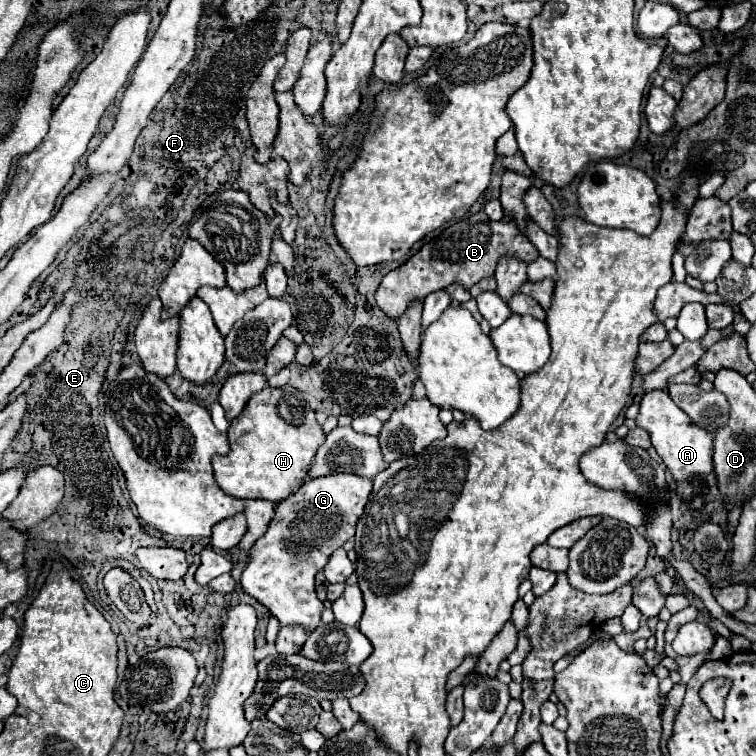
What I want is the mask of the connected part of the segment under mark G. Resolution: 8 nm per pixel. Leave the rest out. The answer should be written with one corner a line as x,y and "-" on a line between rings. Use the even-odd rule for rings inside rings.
334,473
308,479
296,495
276,505
268,531
258,537
248,551
250,561
242,571
242,589
262,603
280,625
302,625
312,631
320,623
322,601
314,591
314,577
326,567
330,555
340,549
356,533
356,523
364,513
372,491
372,479

